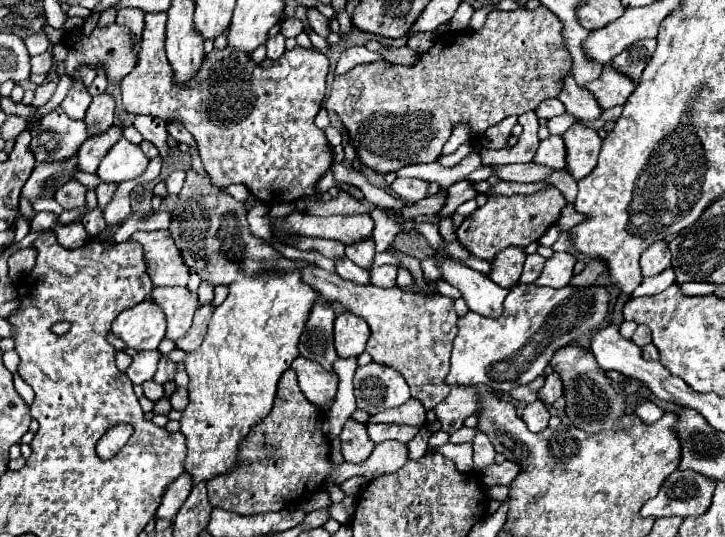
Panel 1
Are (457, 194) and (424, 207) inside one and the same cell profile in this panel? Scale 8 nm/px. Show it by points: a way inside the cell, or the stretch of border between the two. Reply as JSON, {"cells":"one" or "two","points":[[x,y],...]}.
{"cells":"two","points":[[437,216],[439,211],[443,211],[443,208],[447,206],[448,188]]}

